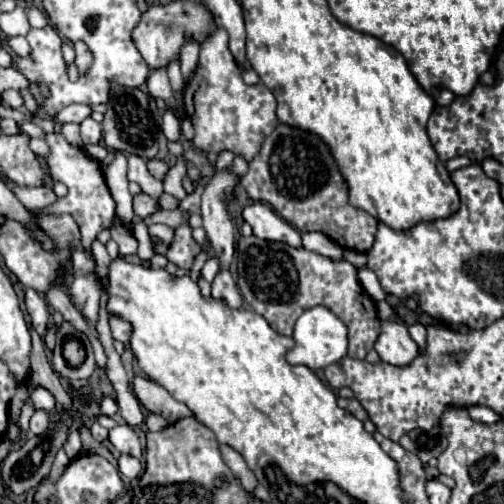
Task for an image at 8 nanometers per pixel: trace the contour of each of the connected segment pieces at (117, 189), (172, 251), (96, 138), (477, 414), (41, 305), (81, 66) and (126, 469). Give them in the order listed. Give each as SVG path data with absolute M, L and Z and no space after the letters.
M116 154L116 160L106 170L106 184L112 192L112 198L116 202L116 214L124 222L132 222L134 210L132 210L132 194L128 192L128 178L126 178L126 156Z
M182 222L178 228L174 228L174 240L166 246L164 256L168 258L168 262L176 264L178 268L188 270L200 252L202 246L192 238L190 224Z
M86 118L80 124L80 132L82 132L82 142L86 144L98 144L102 140L102 128L94 118Z
M470 406L468 412L470 412L470 418L476 420L476 422L492 424L492 422L498 420L498 416L494 414L494 410L490 410L490 408L486 408L486 406Z
M26 290L26 310L32 318L32 326L34 330L44 336L46 334L46 326L48 326L48 318L50 318L50 312L48 312L48 302L44 300L44 296L40 296L36 290Z
M76 44L76 66L78 70L88 70L92 64L92 52L86 48L86 44Z
M120 456L120 460L118 460L118 468L120 468L120 472L124 474L124 476L128 476L128 478L140 478L140 474L142 474L142 464L140 464L140 460L138 458L132 458L132 456Z

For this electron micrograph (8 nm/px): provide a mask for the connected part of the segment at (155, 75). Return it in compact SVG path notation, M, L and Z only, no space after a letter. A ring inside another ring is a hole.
M156 68L152 70L152 74L148 76L148 90L154 98L162 98L166 104L170 104L174 108L174 98L172 98L172 88L168 82L168 74L164 68Z

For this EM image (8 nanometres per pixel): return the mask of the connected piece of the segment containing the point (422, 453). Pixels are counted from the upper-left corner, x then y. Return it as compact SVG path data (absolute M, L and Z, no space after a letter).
M432 428L428 432L424 430L412 430L410 434L400 438L400 446L406 448L408 452L416 454L422 462L428 462L430 458L438 458L446 446L446 434L442 432L442 428Z

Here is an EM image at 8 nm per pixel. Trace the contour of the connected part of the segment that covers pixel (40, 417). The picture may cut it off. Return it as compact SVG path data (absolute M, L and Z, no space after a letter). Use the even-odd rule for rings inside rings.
M34 412L32 420L30 420L30 430L32 430L32 434L40 436L42 432L46 432L48 422L50 422L50 418L48 418L46 412Z

